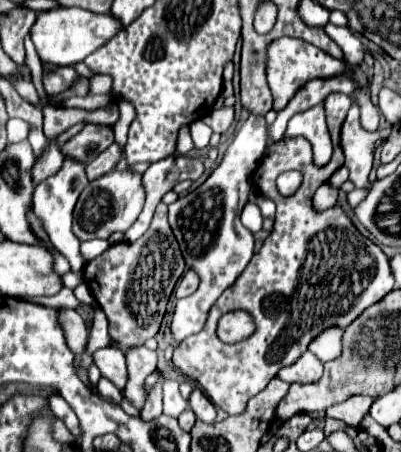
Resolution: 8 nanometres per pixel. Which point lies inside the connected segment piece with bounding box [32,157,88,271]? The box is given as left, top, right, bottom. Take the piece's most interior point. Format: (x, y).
(54, 199)

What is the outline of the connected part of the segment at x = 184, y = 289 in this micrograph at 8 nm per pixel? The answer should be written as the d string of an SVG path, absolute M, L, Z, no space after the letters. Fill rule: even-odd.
M188 269L188 271L182 275L180 283L178 283L176 297L178 297L178 299L180 299L180 297L188 297L188 295L192 295L196 289L198 289L198 275L196 275L192 269Z

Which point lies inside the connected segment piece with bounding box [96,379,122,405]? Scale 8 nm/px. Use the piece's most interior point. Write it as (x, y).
(106, 389)

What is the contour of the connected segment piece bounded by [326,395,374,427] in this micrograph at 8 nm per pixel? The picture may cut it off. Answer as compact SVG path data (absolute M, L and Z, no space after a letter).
M354 395L350 399L346 399L340 405L332 405L326 410L326 416L339 419L350 427L360 427L364 415L368 413L370 405L374 403L372 397L364 397L364 395Z

